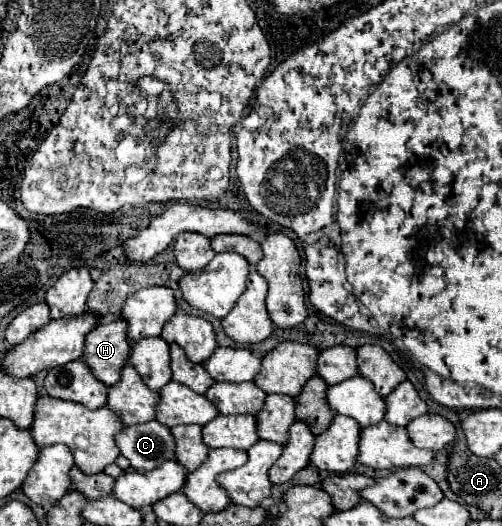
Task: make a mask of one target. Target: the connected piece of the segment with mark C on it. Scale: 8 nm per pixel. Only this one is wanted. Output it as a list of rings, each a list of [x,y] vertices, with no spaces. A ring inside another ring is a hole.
[[[157,421],[123,427],[115,435],[115,443],[137,471],[149,471],[173,457],[173,435]]]

